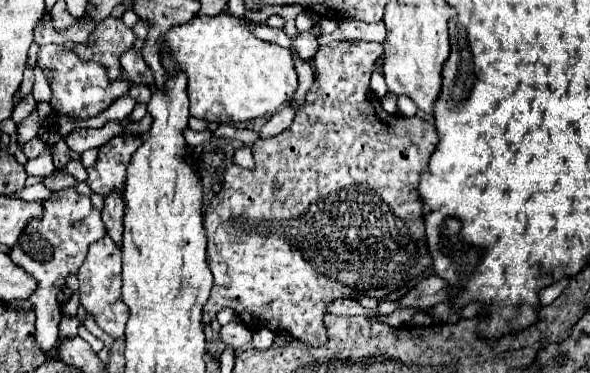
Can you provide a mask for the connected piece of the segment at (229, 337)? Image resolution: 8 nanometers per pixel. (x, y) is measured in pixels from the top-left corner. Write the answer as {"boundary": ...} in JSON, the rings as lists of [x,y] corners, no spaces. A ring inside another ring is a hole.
{"boundary":[[[234,320],[220,328],[220,340],[224,344],[232,344],[234,352],[242,350],[250,342],[250,338],[252,338],[252,330],[246,328],[246,324],[242,320]]]}

